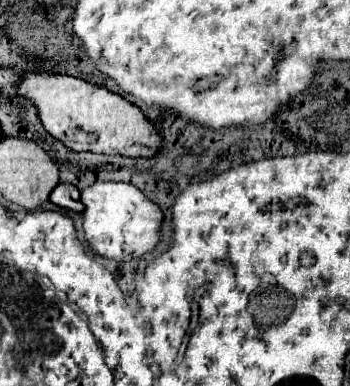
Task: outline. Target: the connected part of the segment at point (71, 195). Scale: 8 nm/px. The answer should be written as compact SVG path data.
M58 184L52 194L50 194L50 202L60 206L60 208L68 208L74 212L82 212L82 202L80 202L80 190L72 184Z

